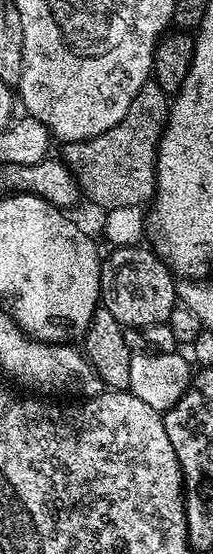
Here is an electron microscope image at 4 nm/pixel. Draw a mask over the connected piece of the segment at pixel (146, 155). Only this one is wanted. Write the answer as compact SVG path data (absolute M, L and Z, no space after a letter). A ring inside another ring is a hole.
M149 82L138 90L118 126L110 126L110 130L89 140L70 140L63 145L62 160L71 168L85 201L97 204L101 210L124 206L139 209L155 197L156 155L169 111L169 93Z

